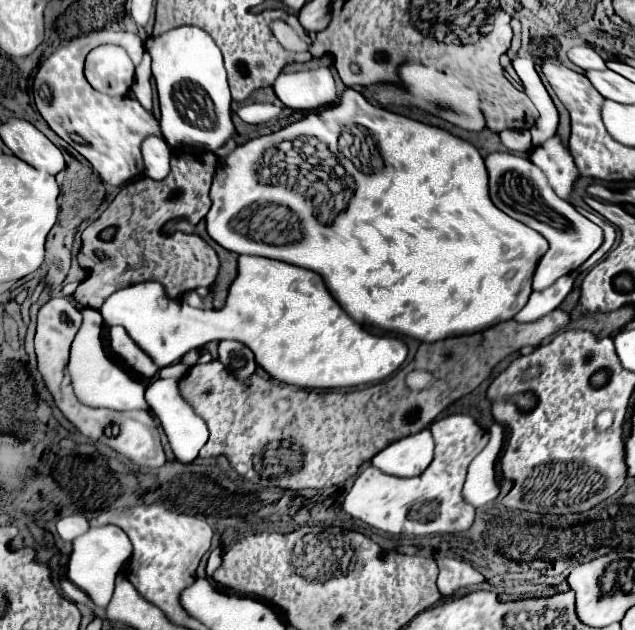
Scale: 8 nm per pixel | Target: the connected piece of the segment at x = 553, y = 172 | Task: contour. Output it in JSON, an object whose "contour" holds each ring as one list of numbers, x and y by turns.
{"contour":[[553,136,551,140,547,140,541,146,535,146,535,150,529,152,529,160,545,172,553,190,561,198,569,200,571,186,573,186,575,178,579,176,579,172,577,172,573,158,569,156,569,150,561,144,559,136]]}

